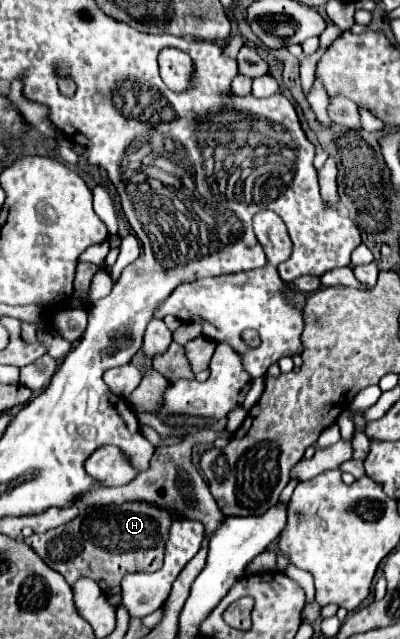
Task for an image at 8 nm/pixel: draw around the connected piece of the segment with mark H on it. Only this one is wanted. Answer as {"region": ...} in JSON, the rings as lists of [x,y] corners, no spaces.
{"region":[[[121,503],[105,507],[87,507],[73,521],[49,529],[41,535],[31,535],[25,543],[55,571],[59,571],[71,585],[77,577],[103,579],[111,585],[113,595],[119,595],[121,577],[135,571],[157,571],[163,563],[165,537],[169,533],[171,517],[147,503]]]}

